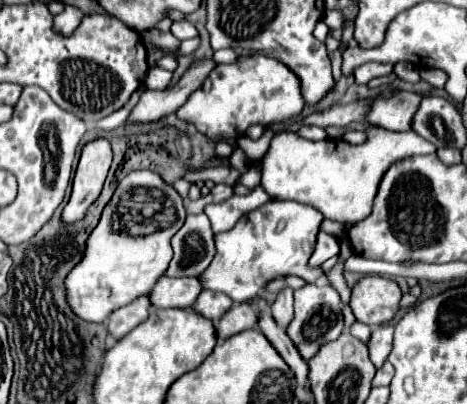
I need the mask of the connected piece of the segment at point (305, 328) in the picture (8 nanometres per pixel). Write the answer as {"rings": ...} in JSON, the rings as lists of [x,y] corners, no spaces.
{"rings":[[[305,285],[295,291],[295,317],[289,323],[287,335],[299,349],[303,359],[311,359],[321,345],[335,341],[343,331],[343,313],[341,313],[341,297],[331,285]]]}

